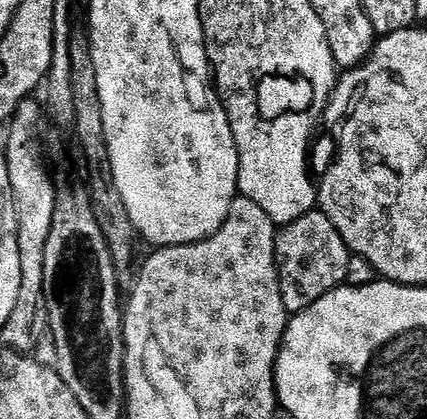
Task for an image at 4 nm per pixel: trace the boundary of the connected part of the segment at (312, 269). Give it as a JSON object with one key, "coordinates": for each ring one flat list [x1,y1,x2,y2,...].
{"coordinates":[[324,214,324,238,316,238,314,244,308,244,310,234,292,234,288,226,277,231,274,239,274,251,278,257,278,279,282,282,282,299,291,315,307,310,316,300,347,281,352,252,346,242,336,232,332,220]]}

